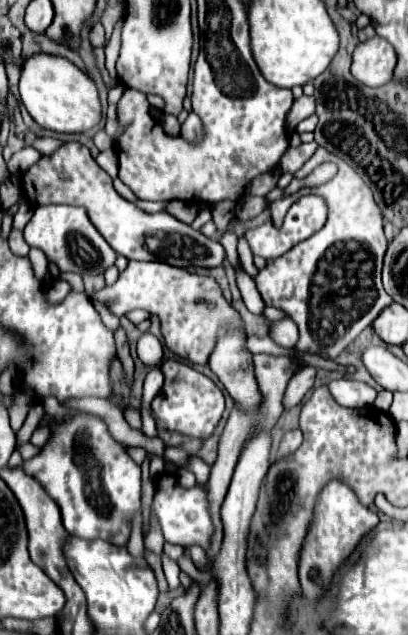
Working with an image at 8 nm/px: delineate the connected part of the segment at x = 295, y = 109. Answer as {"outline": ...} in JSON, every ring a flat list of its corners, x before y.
{"outline":[[303,95,303,97,295,99,291,111,287,113,287,127,289,127,289,131,295,131,295,127,297,127,303,119,311,117,313,113,315,113,315,97,305,97,305,95]]}

